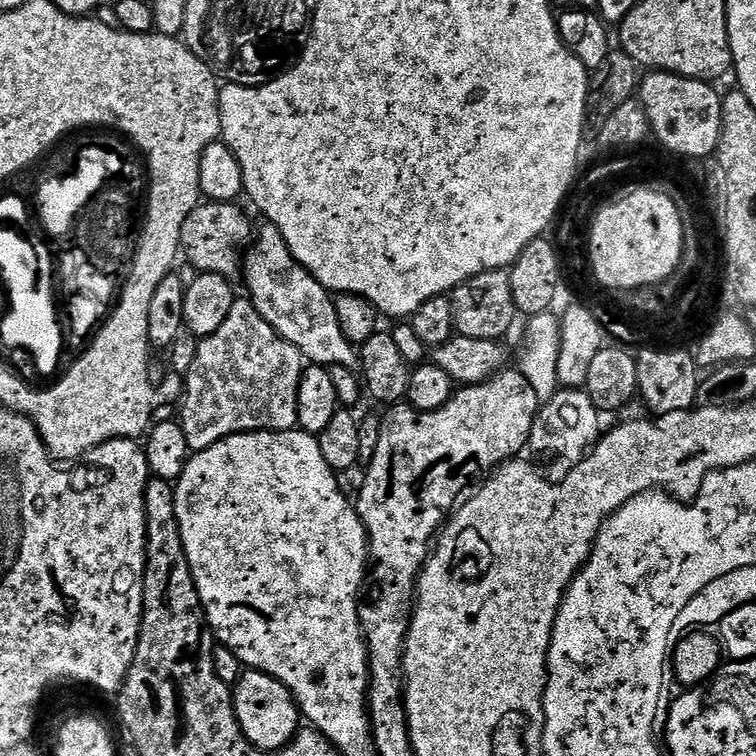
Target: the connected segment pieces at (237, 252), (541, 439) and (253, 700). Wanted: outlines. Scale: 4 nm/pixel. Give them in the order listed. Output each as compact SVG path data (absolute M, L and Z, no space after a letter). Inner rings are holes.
M201 202L182 222L182 238L180 246L182 256L189 264L193 264L199 273L222 275L227 278L239 277L242 272L242 257L246 247L254 236L254 224L248 221L246 213L240 209L239 203L214 204Z
M560 390L548 403L541 403L540 413L532 427L531 451L536 451L540 456L549 456L556 460L561 470L567 470L580 463L589 452L593 444L600 439L602 413L594 406L584 390Z
M265 672L243 673L237 684L234 684L234 699L236 702L236 717L240 723L242 734L256 748L261 748L266 754L275 754L280 748L285 748L296 737L302 727L300 709L296 707L296 699L292 691L282 682L278 682Z

